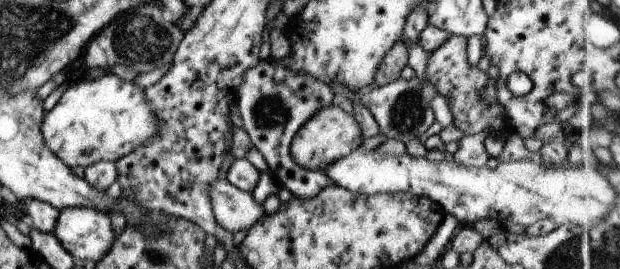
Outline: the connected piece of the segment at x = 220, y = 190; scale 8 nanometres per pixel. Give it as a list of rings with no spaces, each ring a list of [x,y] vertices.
[[[217,178],[209,186],[209,200],[211,200],[211,208],[216,222],[233,234],[239,230],[249,231],[249,228],[255,226],[266,214],[264,206],[255,202],[251,193],[242,192],[225,179]]]

